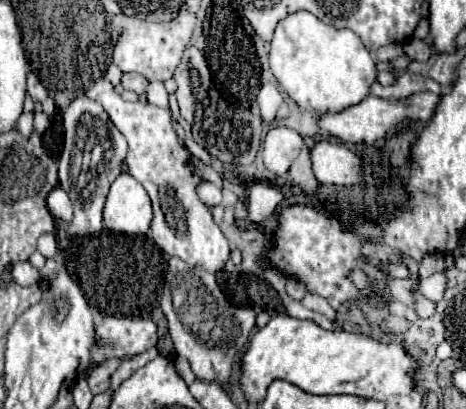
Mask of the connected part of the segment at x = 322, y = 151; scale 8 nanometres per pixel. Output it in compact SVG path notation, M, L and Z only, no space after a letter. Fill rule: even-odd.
M317 142L313 152L311 152L311 160L313 160L313 172L317 172L317 180L321 184L337 184L337 186L353 186L363 182L359 170L361 170L361 158L351 152L349 148L343 146L335 146L331 142Z

